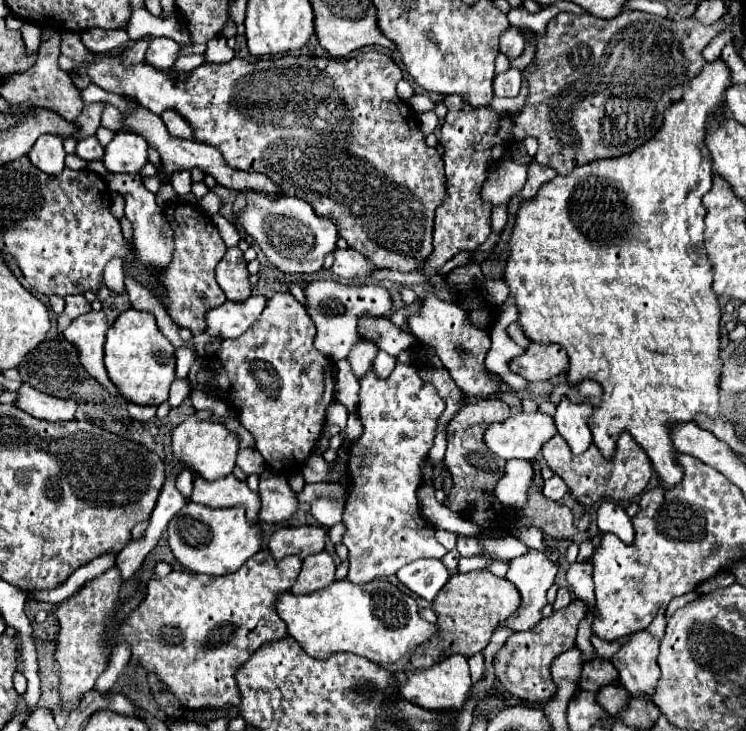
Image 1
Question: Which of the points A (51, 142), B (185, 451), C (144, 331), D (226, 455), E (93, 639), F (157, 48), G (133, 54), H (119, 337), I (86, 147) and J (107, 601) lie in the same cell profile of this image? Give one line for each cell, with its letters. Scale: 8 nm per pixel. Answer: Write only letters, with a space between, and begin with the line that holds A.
A
B D
C H
E J
F
G
I

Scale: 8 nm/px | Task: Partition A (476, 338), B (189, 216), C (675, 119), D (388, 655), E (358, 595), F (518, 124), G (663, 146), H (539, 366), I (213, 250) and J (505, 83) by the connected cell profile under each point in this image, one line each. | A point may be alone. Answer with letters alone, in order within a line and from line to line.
A
B I
C G
D E
F
H
J

